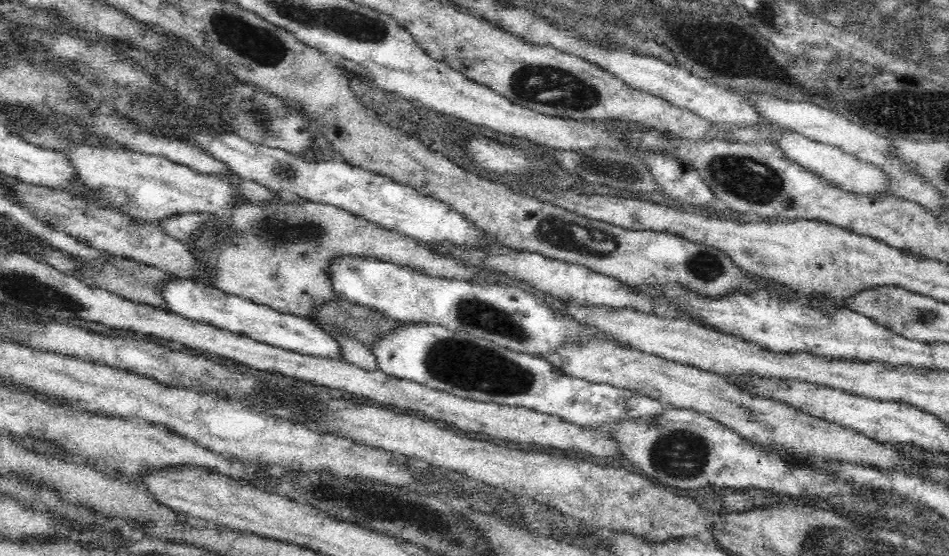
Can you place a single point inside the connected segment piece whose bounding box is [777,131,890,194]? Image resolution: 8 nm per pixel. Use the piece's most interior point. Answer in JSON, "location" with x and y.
{"location":[838,167]}

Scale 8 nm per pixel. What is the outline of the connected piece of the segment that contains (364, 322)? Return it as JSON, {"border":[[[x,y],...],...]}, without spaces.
{"border":[[[335,295],[332,300],[312,304],[312,308],[310,308],[310,312],[306,314],[305,318],[308,319],[308,321],[312,321],[312,323],[320,327],[322,331],[332,336],[336,333],[342,333],[342,337],[348,336],[350,339],[362,343],[364,347],[368,347],[370,350],[373,350],[375,344],[380,339],[383,339],[398,327],[412,324],[412,322],[394,320],[393,318],[386,316],[377,308],[364,306],[363,304],[356,304],[355,302],[351,302],[351,300],[340,298],[337,295]]]}

